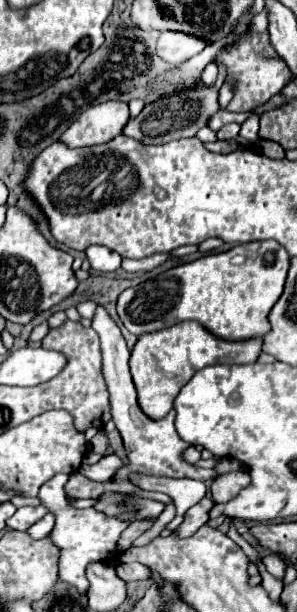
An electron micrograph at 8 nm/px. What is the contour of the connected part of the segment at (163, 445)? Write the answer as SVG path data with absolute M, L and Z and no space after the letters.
M104 307L96 309L96 317L92 319L92 329L100 335L102 343L102 357L104 357L104 377L106 385L110 391L110 405L112 405L112 419L122 435L126 453L128 453L128 465L124 465L114 479L128 479L128 473L148 473L148 475L164 475L164 477L190 477L190 479L214 479L216 473L212 469L198 469L194 465L188 465L182 461L182 451L190 447L184 443L174 427L174 417L176 413L170 411L164 419L150 419L144 415L136 401L136 389L132 383L132 375L128 369L128 359L130 359L130 349L126 347L126 341L118 329L118 325L112 321L112 317L106 313Z

